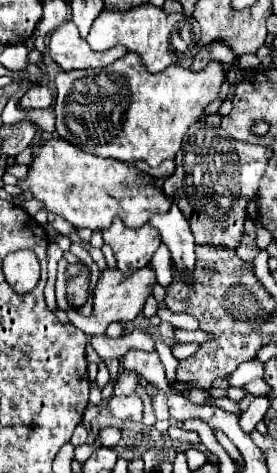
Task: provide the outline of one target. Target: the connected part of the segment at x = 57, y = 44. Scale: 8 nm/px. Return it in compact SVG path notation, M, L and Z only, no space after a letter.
M71 20L63 22L49 36L49 54L63 70L105 68L127 54L125 46L113 46L105 52L93 52L85 38L79 36L77 26Z

